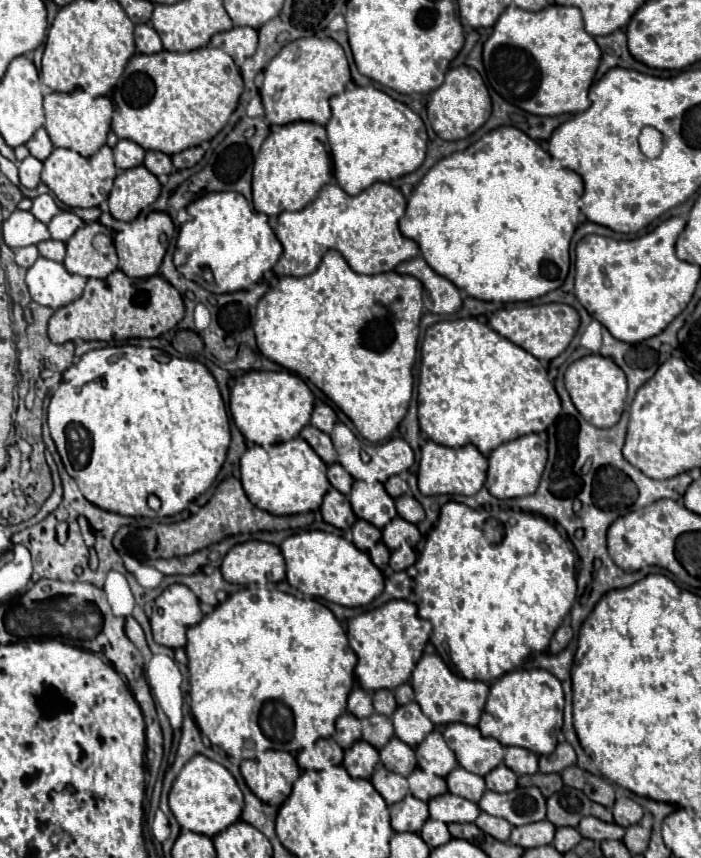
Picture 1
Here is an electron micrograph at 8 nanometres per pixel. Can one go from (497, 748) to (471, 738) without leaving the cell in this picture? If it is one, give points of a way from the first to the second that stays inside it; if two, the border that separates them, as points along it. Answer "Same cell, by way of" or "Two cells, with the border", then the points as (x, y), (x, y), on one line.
Same cell, by way of (485, 745)

